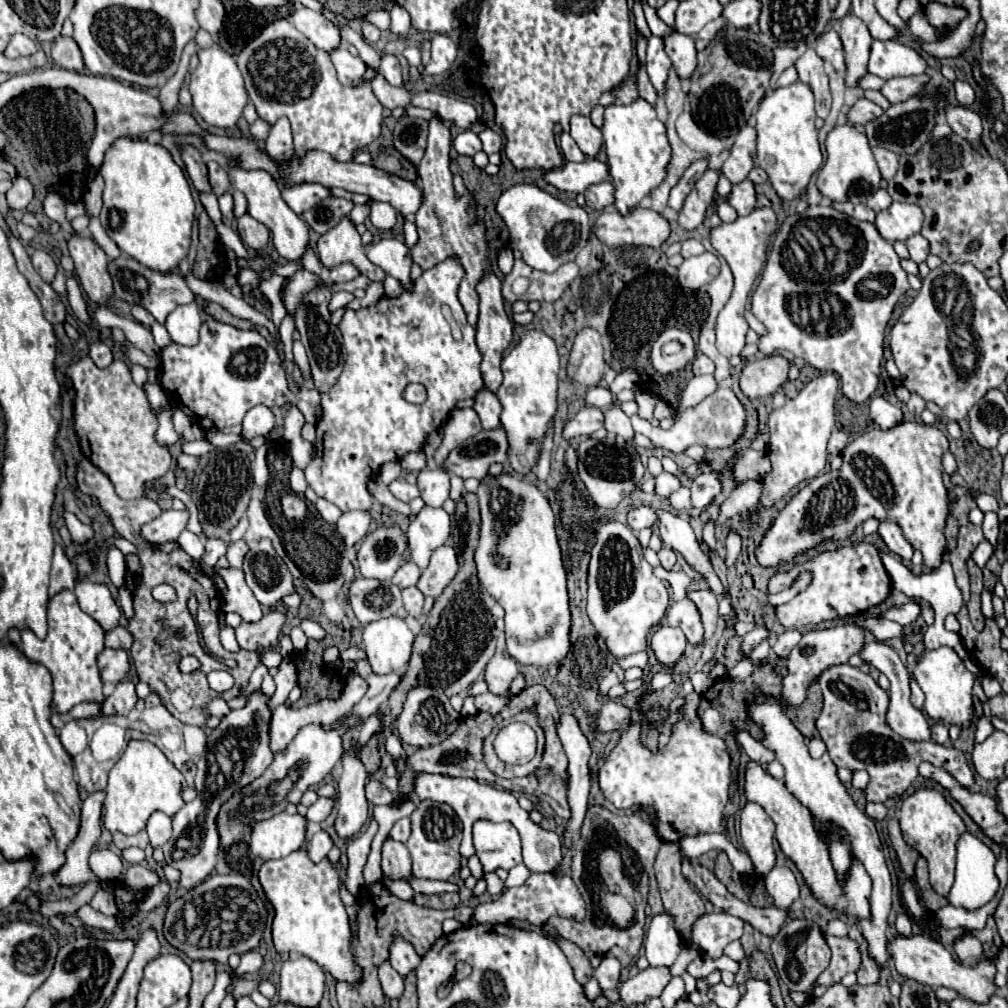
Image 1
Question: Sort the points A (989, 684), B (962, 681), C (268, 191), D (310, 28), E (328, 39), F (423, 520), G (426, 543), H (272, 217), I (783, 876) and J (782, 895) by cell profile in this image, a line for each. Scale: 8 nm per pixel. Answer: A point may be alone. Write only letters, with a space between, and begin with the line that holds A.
A
B
C H
D E
F G
I J

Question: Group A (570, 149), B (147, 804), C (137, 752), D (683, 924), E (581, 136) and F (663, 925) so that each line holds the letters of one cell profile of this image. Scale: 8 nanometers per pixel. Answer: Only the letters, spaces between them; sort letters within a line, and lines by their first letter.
A
B C
D
E
F

